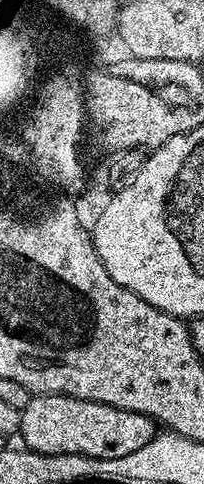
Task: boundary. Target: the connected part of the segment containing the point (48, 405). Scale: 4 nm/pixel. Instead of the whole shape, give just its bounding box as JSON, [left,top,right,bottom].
[19,395,157,460]

